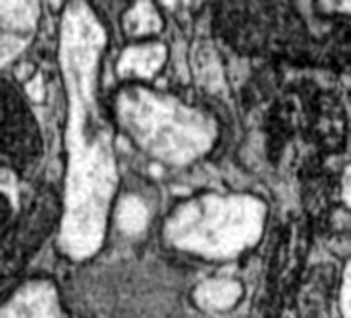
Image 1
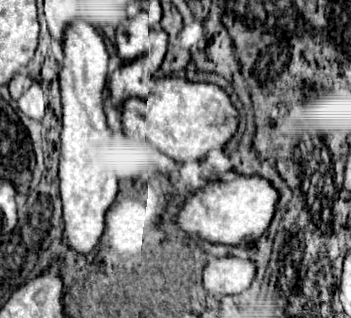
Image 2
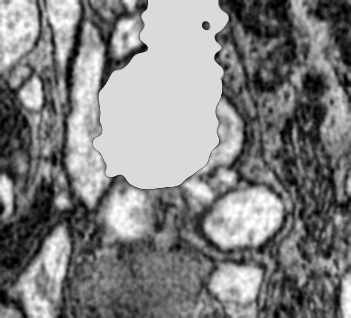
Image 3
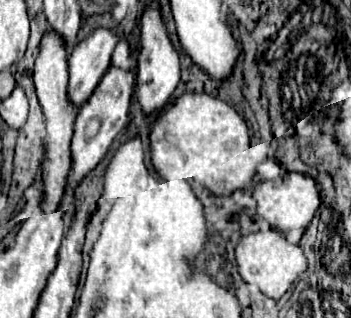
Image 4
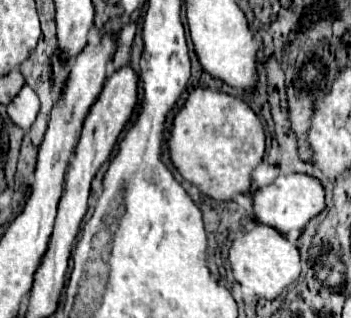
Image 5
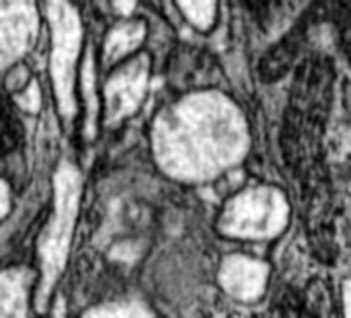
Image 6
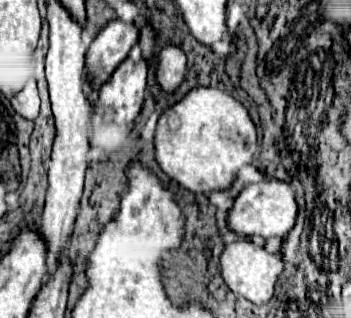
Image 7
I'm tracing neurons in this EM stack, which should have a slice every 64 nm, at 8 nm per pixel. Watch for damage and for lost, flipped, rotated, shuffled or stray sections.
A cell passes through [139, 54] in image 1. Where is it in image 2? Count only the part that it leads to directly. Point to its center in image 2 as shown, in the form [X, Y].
[140, 78]

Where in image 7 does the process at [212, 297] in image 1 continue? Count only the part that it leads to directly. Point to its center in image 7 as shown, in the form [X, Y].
[250, 271]

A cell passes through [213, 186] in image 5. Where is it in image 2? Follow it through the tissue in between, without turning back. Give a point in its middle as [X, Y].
[184, 120]

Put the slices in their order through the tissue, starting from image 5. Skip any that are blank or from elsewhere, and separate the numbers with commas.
5, 4, 7, 6, 3, 2, 1

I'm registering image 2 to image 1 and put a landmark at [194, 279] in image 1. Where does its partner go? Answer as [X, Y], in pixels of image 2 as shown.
[196, 267]

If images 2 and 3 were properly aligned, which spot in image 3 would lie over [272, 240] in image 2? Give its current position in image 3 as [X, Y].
[270, 252]

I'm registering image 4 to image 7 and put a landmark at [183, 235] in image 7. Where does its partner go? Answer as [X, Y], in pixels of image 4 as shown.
[194, 231]

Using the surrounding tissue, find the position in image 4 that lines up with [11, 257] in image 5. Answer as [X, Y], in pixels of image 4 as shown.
[22, 253]

